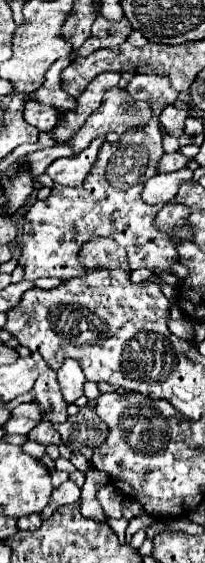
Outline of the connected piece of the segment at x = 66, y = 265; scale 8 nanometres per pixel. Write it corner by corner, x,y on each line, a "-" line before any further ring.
149,74
133,76
133,80
127,84
127,92
135,102
149,102
149,106
153,106
153,120
149,120
145,126
137,126
137,130
129,130
129,134
123,134
115,144
103,142
97,160
81,188
53,184
49,198
37,200
29,208
23,222
19,258
27,280
69,280
85,274
85,266
79,262
79,250
85,242
97,236
113,238
127,252
129,270
163,268
171,272
171,264
179,260
171,238
155,228
155,214
163,204
147,206
141,202
141,190
147,178
157,174
157,164
163,156
159,112
167,104
173,104
179,92
171,86
169,78

